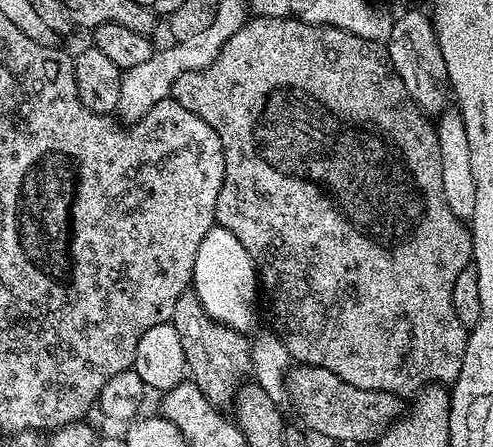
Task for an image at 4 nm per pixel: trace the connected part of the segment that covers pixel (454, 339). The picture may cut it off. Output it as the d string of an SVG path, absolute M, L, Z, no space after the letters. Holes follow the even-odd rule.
M253 16L243 28L239 28L239 32L235 32L235 36L231 36L231 40L227 40L227 44L223 44L219 56L210 66L195 72L183 72L183 76L175 80L171 97L183 104L187 112L195 112L195 116L207 120L219 136L225 153L225 175L223 188L219 188L216 225L230 230L257 265L260 289L264 297L265 294L269 297L276 333L289 349L290 359L302 366L327 368L327 372L335 372L335 376L347 380L347 384L355 384L355 388L391 392L398 396L413 396L427 386L456 382L463 368L469 336L459 316L455 316L451 288L455 288L459 272L471 264L473 235L470 227L447 208L437 127L408 95L403 80L389 62L386 47L380 42L361 39L342 28L318 26L297 16ZM325 332L329 334L329 344L321 338Z

